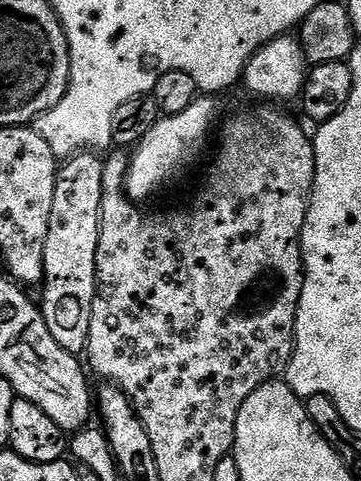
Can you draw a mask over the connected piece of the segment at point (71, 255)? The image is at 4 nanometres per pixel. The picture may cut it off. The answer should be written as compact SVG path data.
M93 151L76 153L60 166L55 200L51 206L51 227L47 227L47 247L43 247L45 279L39 289L39 308L47 323L47 331L55 335L55 343L74 355L86 352L91 307L97 294L97 248L104 166L104 160Z

